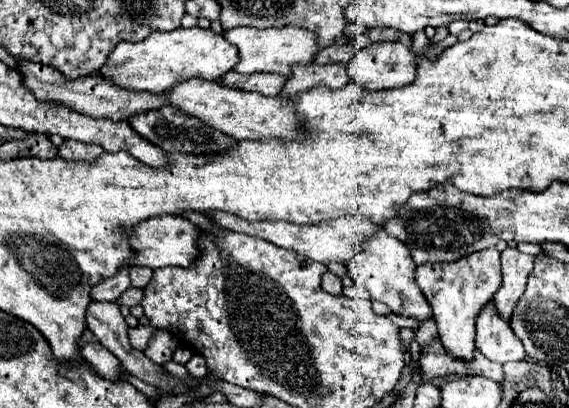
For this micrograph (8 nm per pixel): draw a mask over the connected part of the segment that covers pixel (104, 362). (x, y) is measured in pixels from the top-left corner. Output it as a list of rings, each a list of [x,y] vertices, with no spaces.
[[[88,341],[80,349],[82,357],[96,369],[98,375],[106,379],[116,379],[120,377],[120,361],[116,359],[114,353],[110,353],[100,341]]]

